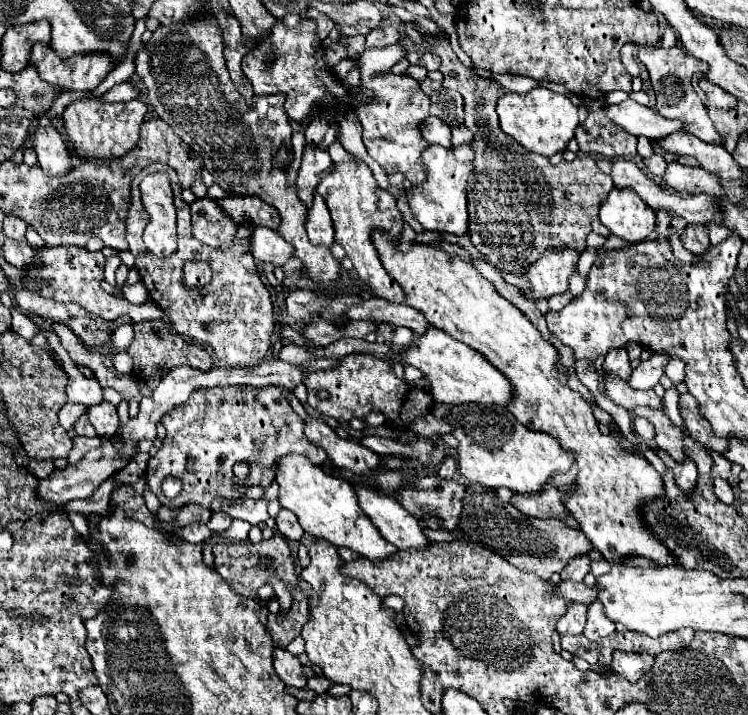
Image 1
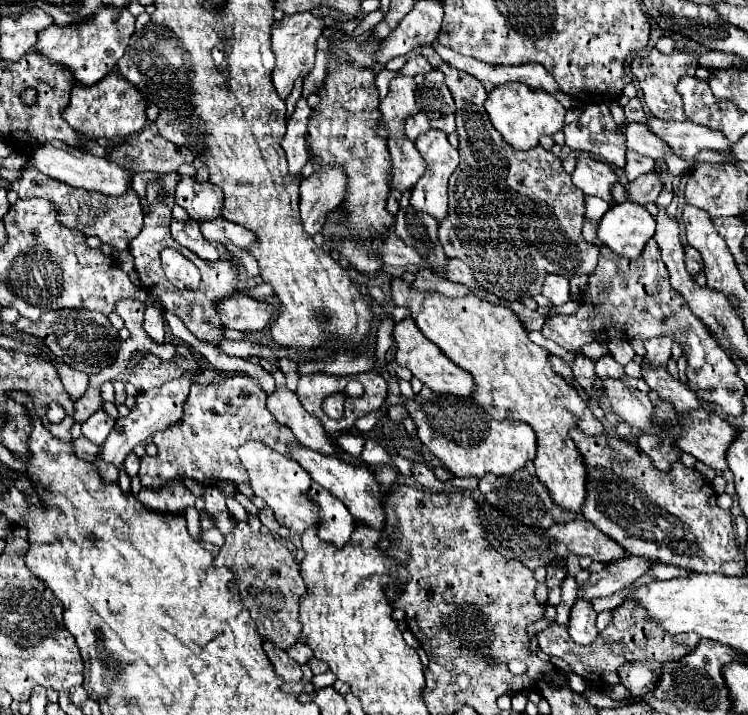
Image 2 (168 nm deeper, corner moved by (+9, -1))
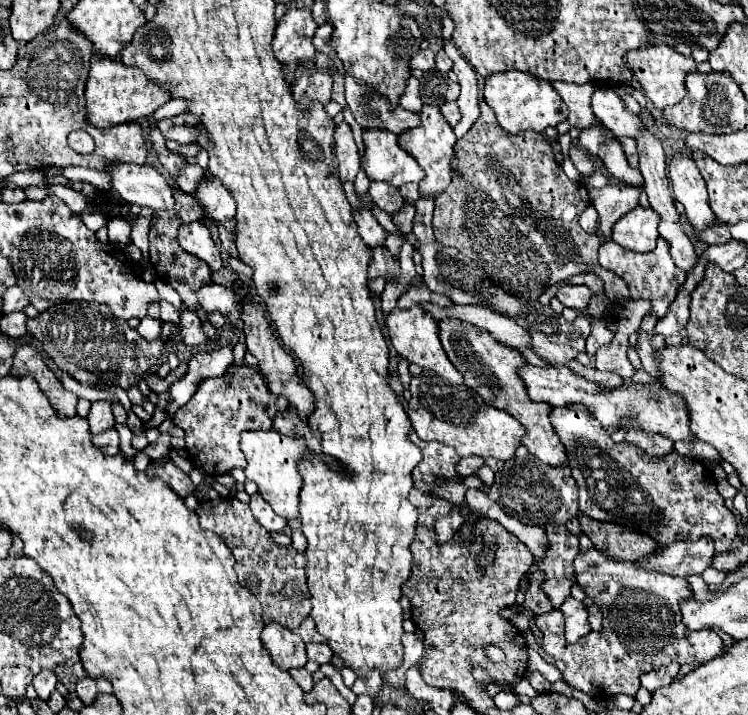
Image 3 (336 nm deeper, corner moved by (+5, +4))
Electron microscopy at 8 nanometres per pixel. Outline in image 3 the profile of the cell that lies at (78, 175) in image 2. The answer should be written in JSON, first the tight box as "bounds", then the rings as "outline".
{"bounds":[107,162,173,210],"outline":[[[119,162],[109,166],[107,174],[111,176],[111,190],[129,204],[149,206],[153,210],[173,206],[171,184],[149,164],[133,166]]]}

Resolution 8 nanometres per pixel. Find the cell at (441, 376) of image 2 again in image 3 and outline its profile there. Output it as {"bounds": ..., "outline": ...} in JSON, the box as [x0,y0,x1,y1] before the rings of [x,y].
{"bounds":[387,306,463,384],"outline":[[[419,306],[407,308],[407,310],[399,310],[395,308],[389,316],[387,316],[387,330],[393,342],[393,348],[411,364],[417,364],[421,368],[433,370],[437,376],[441,376],[447,382],[453,384],[461,384],[463,376],[459,370],[455,370],[455,366],[449,362],[441,342],[439,342],[439,334],[437,334],[437,320],[433,316],[429,316],[427,312],[423,312]]]}

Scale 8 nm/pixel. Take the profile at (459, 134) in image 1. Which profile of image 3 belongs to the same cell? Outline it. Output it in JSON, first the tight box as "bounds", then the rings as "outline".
{"bounds":[441,102,461,126],"outline":[[[447,102],[441,106],[441,114],[445,116],[445,120],[451,124],[451,126],[457,126],[457,122],[461,120],[461,112],[457,108],[455,102]]]}

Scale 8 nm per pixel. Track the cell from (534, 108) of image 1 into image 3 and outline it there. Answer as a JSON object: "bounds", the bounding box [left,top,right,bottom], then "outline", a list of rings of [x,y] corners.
{"bounds":[483,70,567,134],"outline":[[[515,70],[515,72],[489,76],[485,80],[483,98],[495,112],[499,126],[511,134],[519,134],[525,130],[543,132],[545,128],[557,126],[559,122],[567,120],[567,106],[561,100],[561,96],[553,90],[553,86],[547,80],[535,78],[525,72]]]}

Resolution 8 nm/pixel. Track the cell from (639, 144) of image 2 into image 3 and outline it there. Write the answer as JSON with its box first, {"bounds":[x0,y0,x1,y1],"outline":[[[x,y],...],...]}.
{"bounds":[591,88,645,138],"outline":[[[597,88],[591,106],[597,120],[617,136],[635,138],[645,128],[643,118],[631,112],[613,88]]]}

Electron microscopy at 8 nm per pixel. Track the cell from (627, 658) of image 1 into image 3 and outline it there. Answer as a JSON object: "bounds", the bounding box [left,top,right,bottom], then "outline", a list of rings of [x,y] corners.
{"bounds":[641,664,679,692],"outline":[[[669,664],[669,666],[661,666],[659,670],[645,672],[641,676],[641,686],[647,688],[649,692],[655,692],[655,690],[659,690],[663,686],[669,686],[671,680],[673,680],[673,676],[677,674],[677,670],[679,670],[677,664]]]}

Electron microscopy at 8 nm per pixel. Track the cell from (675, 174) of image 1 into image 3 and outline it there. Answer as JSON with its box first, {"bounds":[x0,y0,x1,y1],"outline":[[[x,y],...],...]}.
{"bounds":[589,184,643,240],"outline":[[[609,184],[605,188],[589,190],[591,204],[599,212],[603,240],[609,240],[609,230],[613,228],[613,224],[625,212],[633,210],[639,204],[641,192],[643,190],[639,186],[627,186],[627,184]]]}

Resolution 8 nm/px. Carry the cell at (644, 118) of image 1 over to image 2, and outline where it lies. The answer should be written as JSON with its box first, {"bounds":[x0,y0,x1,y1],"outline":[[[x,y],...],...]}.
{"bounds":[649,119,731,161],"outline":[[[651,119],[649,131],[661,137],[677,157],[691,161],[699,151],[717,151],[717,153],[731,153],[731,143],[721,131],[713,131],[709,127],[691,123],[691,121],[661,121]]]}

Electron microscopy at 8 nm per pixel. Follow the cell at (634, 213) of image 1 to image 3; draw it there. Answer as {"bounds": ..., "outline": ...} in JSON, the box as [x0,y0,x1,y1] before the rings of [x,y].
{"bounds":[611,206,659,252],"outline":[[[637,206],[615,222],[611,240],[633,252],[651,252],[655,248],[655,240],[659,238],[657,226],[657,212]]]}

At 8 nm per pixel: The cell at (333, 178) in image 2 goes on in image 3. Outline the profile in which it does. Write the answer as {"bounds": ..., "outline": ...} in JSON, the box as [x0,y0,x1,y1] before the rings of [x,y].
{"bounds":[333,122,359,182],"outline":[[[341,122],[335,126],[333,140],[335,140],[333,156],[337,158],[339,180],[353,182],[359,172],[359,154],[357,154],[357,146],[353,142],[353,134],[351,134],[351,128],[347,126],[347,122]]]}

